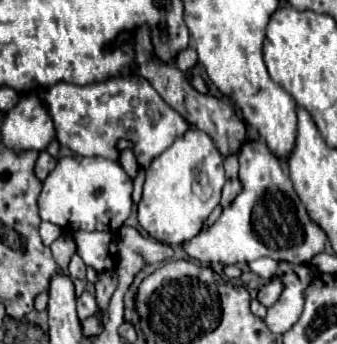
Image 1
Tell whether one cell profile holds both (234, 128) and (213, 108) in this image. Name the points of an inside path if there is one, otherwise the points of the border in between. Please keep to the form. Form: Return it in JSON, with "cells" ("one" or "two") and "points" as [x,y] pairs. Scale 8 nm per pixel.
{"cells":"one","points":[[219,120]]}

